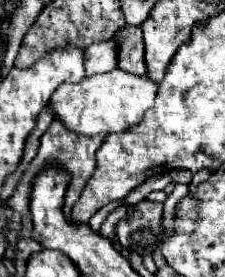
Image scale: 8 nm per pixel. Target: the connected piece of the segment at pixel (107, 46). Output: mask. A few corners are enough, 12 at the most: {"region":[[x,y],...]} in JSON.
{"region":[[98,41],[84,51],[86,75],[118,65],[114,41]]}

